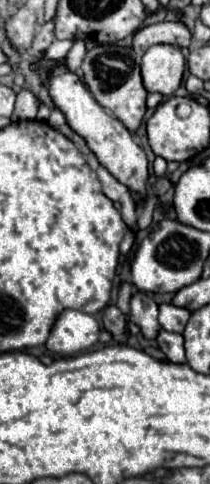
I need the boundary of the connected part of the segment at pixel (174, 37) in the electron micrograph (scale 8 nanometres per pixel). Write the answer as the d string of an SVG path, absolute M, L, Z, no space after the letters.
M163 21L139 29L133 35L133 49L137 55L143 55L151 45L159 45L159 43L187 49L191 47L191 41L193 35L183 21Z

